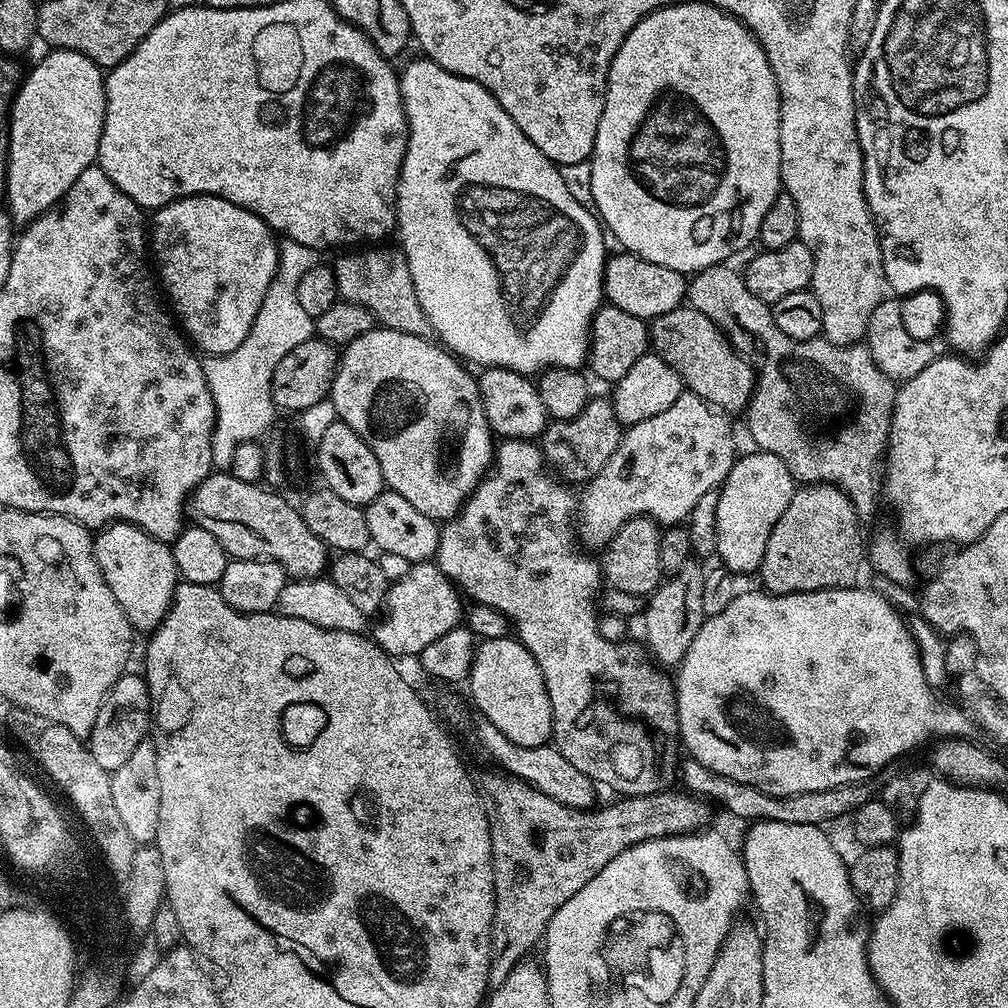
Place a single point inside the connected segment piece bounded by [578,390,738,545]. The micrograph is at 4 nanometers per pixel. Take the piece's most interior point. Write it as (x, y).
(662, 466)

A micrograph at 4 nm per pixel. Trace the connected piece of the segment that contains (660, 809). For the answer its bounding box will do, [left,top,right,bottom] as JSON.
[478,770,709,989]

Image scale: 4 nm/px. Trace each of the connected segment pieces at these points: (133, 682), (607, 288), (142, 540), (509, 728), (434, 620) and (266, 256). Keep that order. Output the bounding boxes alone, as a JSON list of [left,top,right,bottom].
[[86,674,154,774],[604,250,688,322],[94,522,178,633],[467,635,553,746],[374,562,462,658],[150,196,278,356]]

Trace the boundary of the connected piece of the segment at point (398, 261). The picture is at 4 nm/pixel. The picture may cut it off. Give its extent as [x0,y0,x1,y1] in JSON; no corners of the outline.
[331,246,428,336]

